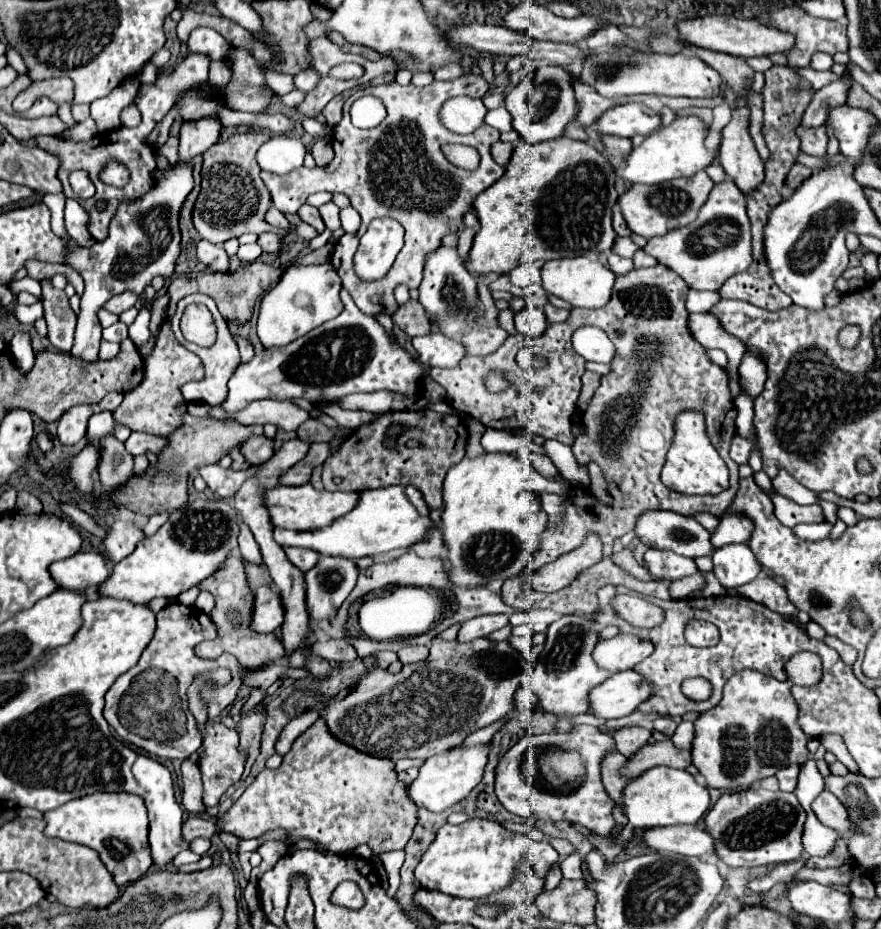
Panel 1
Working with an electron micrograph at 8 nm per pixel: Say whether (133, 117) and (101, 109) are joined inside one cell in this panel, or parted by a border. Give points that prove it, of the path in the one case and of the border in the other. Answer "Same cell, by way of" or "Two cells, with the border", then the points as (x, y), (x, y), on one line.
Two cells, with the border (121, 127), (120, 114), (124, 110), (124, 108), (126, 108), (132, 103)

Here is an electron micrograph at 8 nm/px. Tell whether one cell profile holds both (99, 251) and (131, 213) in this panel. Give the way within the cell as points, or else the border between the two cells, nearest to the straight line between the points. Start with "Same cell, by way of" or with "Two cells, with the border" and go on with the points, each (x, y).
Same cell, by way of (112, 244), (125, 238)

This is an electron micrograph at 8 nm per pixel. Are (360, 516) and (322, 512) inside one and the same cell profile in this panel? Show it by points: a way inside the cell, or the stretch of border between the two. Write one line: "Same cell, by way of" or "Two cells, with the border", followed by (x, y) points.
Two cells, with the border (287, 529), (312, 531), (329, 526), (333, 521), (336, 521), (336, 518), (344, 517), (344, 514), (354, 509), (356, 502), (359, 501), (359, 493)

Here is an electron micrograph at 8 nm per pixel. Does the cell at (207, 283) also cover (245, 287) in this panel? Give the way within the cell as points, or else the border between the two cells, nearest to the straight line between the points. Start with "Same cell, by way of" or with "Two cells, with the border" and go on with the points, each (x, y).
Same cell, by way of (226, 286)

